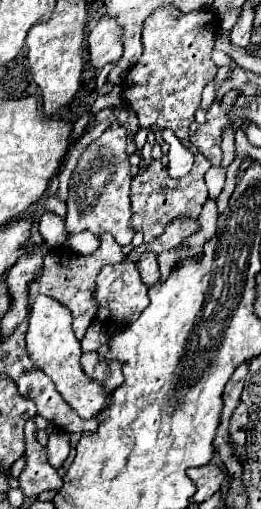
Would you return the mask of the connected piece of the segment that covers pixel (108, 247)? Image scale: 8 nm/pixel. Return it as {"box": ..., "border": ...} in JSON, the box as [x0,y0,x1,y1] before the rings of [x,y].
{"box":[33,234,125,338],"border":[[[101,234],[99,242],[101,244],[99,244],[97,252],[91,256],[79,256],[79,254],[71,254],[71,252],[61,254],[61,248],[51,248],[51,252],[43,260],[41,274],[33,282],[35,294],[47,294],[47,296],[55,298],[57,302],[69,306],[69,310],[73,314],[73,330],[79,338],[85,336],[85,332],[91,326],[91,322],[95,320],[95,314],[99,308],[97,300],[95,300],[95,278],[97,278],[97,274],[101,272],[103,266],[107,266],[111,262],[123,262],[125,260],[121,246],[113,240],[111,234]]]}

